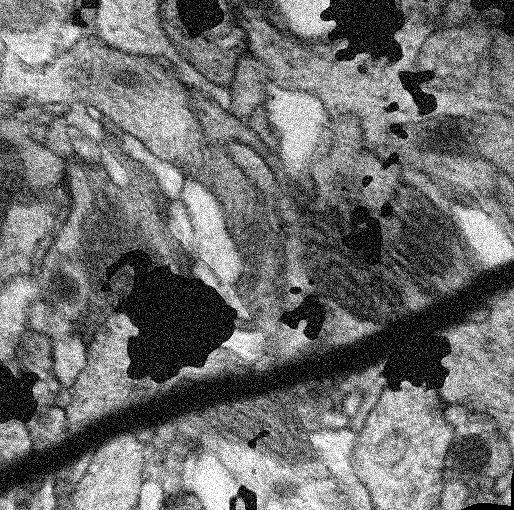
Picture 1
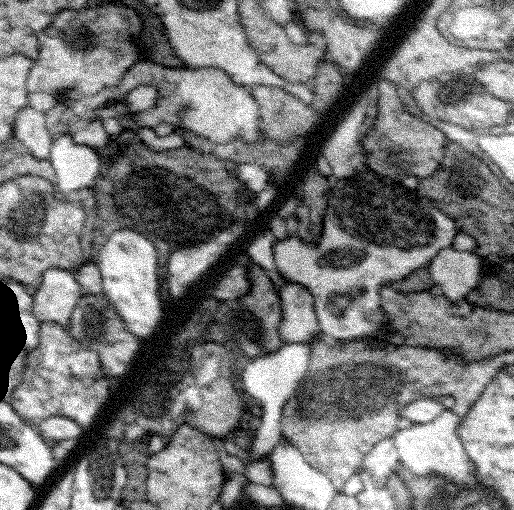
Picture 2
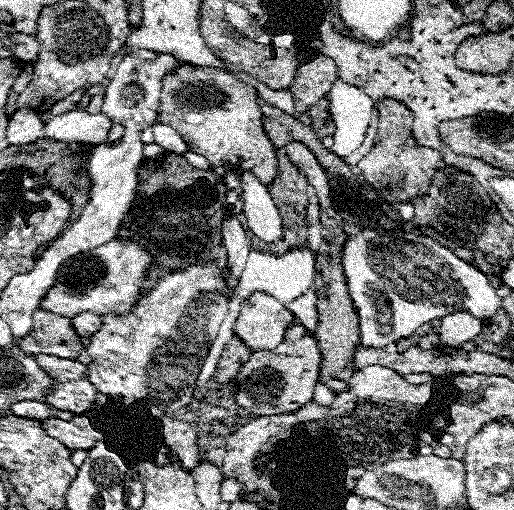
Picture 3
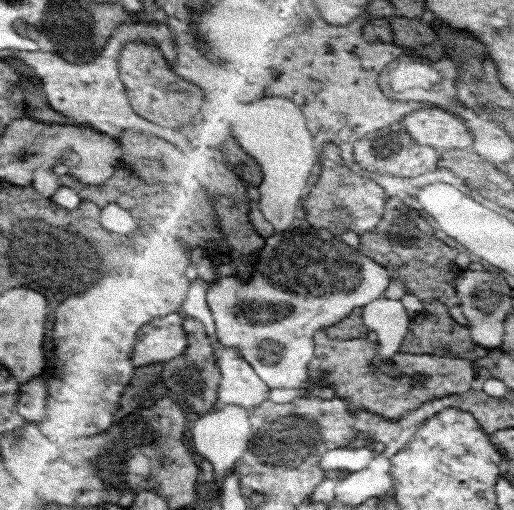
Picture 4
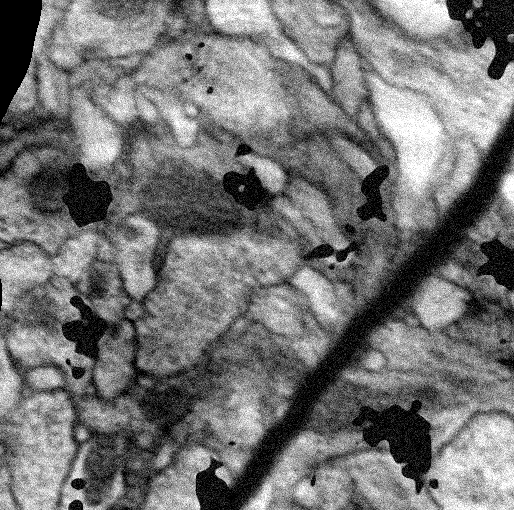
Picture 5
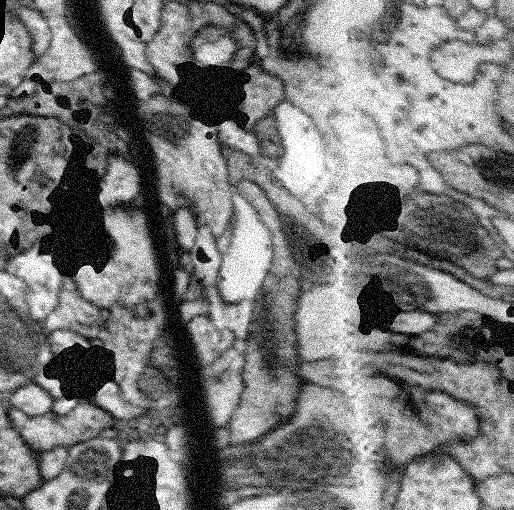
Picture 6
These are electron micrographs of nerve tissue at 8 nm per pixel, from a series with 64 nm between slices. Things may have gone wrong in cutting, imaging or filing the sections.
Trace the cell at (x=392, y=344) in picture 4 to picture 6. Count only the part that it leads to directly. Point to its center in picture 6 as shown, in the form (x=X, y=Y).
(x=406, y=322)

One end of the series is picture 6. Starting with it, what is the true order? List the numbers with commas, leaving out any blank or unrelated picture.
6, 3, 1, 5, 2, 4

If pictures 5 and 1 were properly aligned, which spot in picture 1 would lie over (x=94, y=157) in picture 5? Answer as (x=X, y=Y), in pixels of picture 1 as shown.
(x=35, y=182)

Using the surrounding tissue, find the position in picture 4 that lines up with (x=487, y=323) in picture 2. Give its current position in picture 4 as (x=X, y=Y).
(x=417, y=366)

